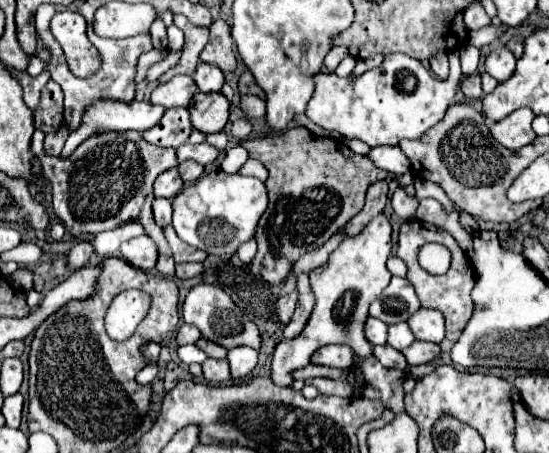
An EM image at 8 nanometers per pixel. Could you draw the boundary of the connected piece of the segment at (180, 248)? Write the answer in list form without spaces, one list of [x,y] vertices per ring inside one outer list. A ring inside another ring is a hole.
[[[167,226],[163,232],[165,232],[165,238],[171,246],[171,252],[173,252],[173,258],[175,258],[177,264],[179,262],[203,262],[207,258],[207,252],[203,252],[199,248],[193,248],[189,244],[185,244],[183,240],[179,240],[173,226]]]

